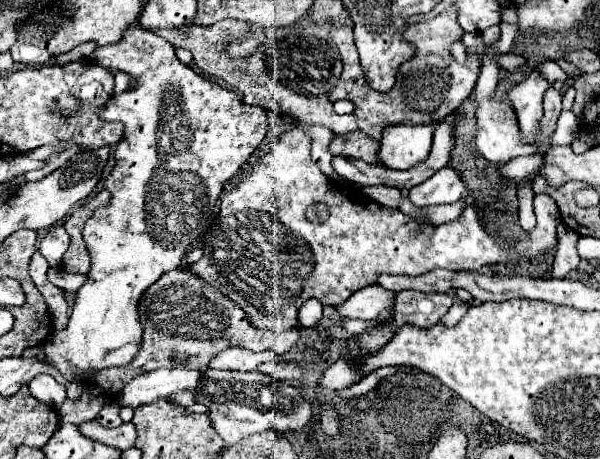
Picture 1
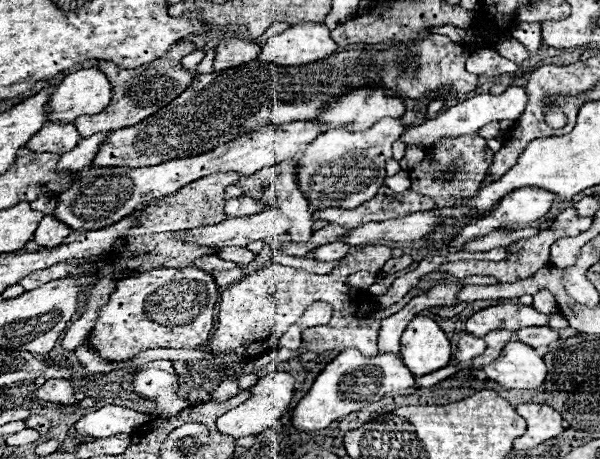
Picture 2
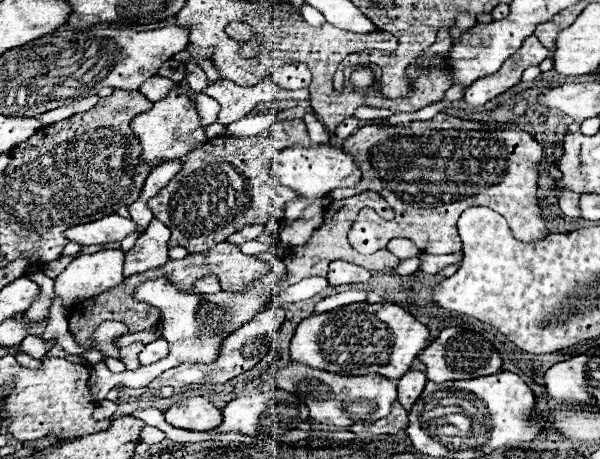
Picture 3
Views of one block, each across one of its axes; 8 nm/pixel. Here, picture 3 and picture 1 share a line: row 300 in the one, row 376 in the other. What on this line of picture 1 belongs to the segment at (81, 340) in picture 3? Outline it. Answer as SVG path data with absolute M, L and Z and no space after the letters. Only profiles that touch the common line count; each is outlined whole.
M180 268L160 276L160 280L156 280L156 284L152 284L152 288L144 292L144 296L140 298L140 322L144 328L144 336L140 352L134 356L134 360L126 366L104 368L100 372L88 374L84 376L86 384L100 388L106 396L114 396L120 394L122 388L136 376L174 366L174 356L186 358L188 368L206 368L218 352L230 346L240 346L252 352L274 350L274 354L284 354L300 338L298 328L282 334L252 328L246 314L236 308L236 304L228 296L200 280L200 276L184 272Z

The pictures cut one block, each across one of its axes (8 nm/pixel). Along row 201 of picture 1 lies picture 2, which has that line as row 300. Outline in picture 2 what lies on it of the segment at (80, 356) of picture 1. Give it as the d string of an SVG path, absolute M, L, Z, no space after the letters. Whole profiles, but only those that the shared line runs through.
M158 268L116 280L110 302L100 310L100 318L88 336L88 346L108 362L128 362L150 348L204 346L214 326L216 300L216 280L196 268Z

